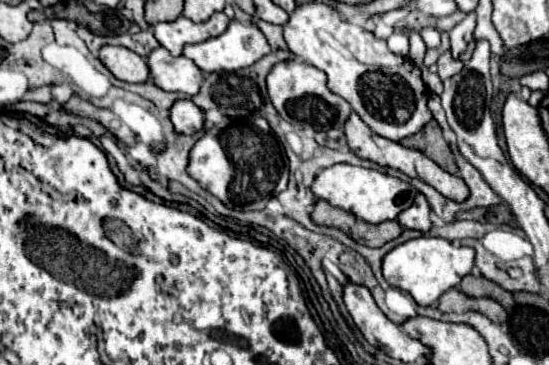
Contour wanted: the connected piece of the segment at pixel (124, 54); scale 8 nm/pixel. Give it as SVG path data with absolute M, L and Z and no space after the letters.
M106 45L100 49L100 59L120 81L146 83L150 79L150 69L146 59L126 47Z

